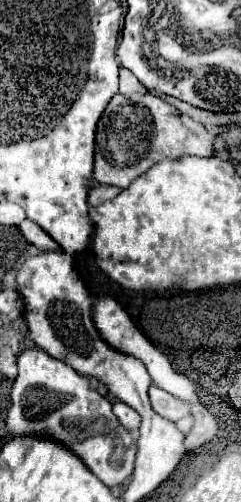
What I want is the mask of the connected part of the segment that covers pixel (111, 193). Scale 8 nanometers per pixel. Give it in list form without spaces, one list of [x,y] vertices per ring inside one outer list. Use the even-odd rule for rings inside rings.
[[[96,184],[96,186],[92,186],[92,190],[88,194],[88,204],[98,206],[100,202],[108,202],[108,200],[116,198],[118,192],[120,192],[120,188],[116,188],[116,186],[104,186],[104,184],[100,186],[100,184]]]

